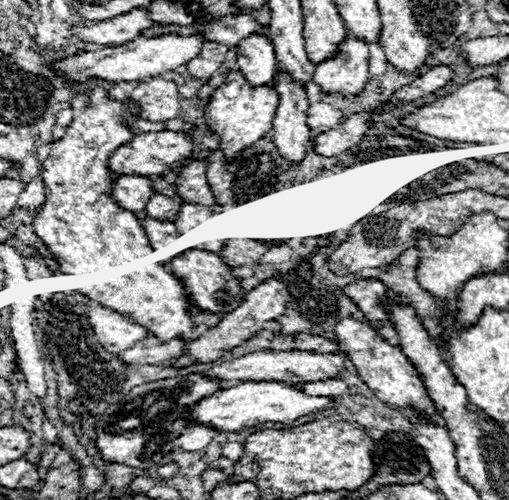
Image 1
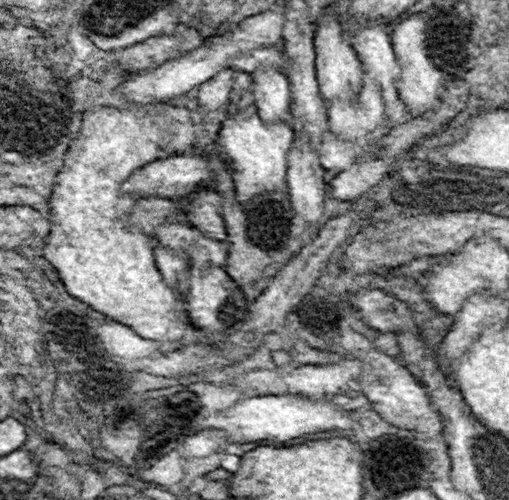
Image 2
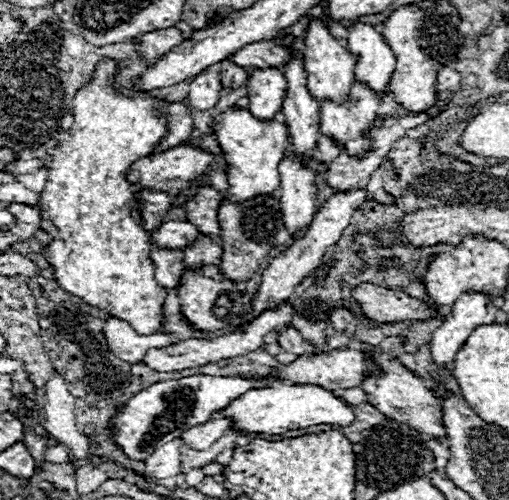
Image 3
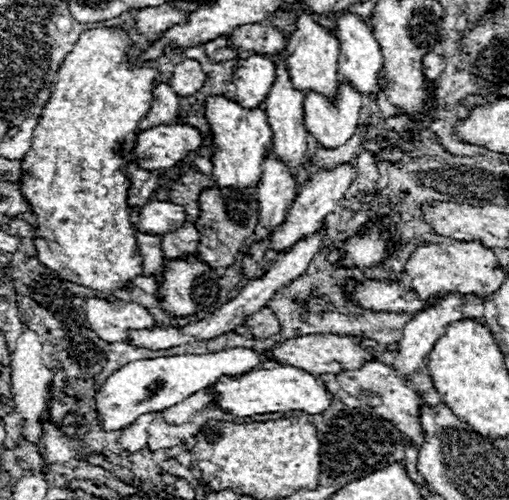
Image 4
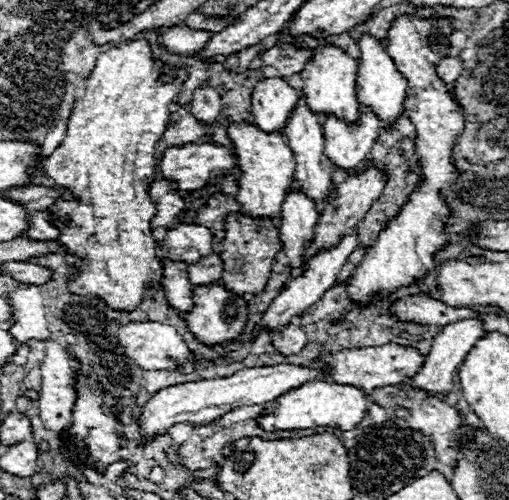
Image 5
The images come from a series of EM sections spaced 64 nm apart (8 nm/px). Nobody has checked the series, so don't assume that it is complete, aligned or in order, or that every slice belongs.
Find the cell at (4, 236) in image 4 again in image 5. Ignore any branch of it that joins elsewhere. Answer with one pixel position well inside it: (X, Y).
(26, 273)

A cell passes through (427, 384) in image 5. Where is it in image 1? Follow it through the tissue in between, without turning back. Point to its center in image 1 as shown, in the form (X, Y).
(498, 291)

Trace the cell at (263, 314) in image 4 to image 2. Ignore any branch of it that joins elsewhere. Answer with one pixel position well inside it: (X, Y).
(302, 354)

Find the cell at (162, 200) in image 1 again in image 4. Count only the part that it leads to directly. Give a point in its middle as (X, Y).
(161, 218)

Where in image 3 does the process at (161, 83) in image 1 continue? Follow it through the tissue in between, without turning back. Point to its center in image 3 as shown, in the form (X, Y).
(180, 121)

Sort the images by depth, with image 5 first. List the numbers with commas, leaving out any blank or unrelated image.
5, 4, 3, 2, 1

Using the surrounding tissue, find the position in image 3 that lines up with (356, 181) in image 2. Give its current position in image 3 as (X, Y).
(347, 172)

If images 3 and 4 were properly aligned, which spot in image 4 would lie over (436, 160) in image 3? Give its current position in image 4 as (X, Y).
(417, 149)

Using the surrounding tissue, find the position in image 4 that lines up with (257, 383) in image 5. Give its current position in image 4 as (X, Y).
(229, 365)

